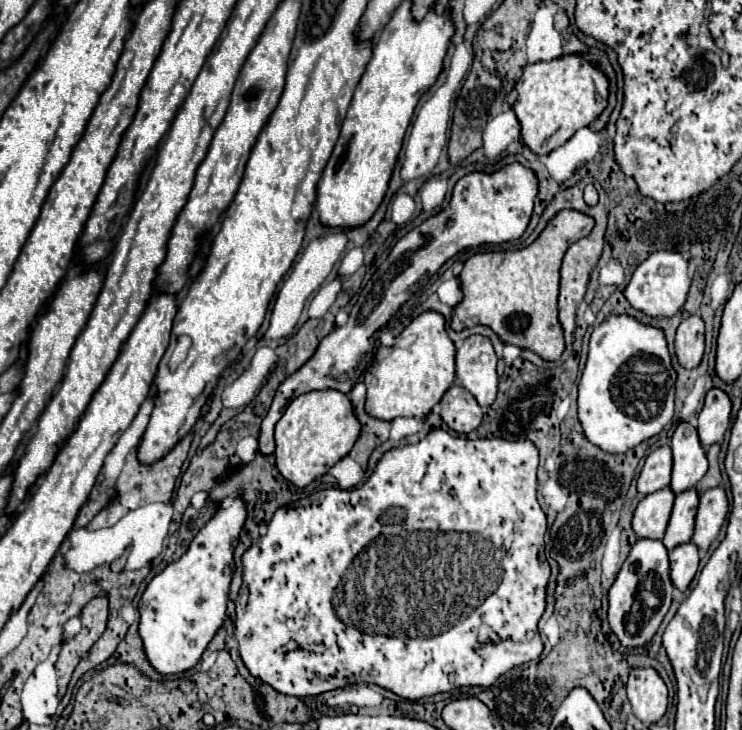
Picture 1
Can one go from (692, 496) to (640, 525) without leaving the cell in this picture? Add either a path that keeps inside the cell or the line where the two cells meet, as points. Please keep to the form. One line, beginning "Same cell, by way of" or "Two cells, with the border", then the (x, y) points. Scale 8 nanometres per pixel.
Two cells, with the border (662, 540), (665, 536), (667, 525), (669, 524), (670, 514), (673, 510), (673, 503), (675, 502), (676, 496)

